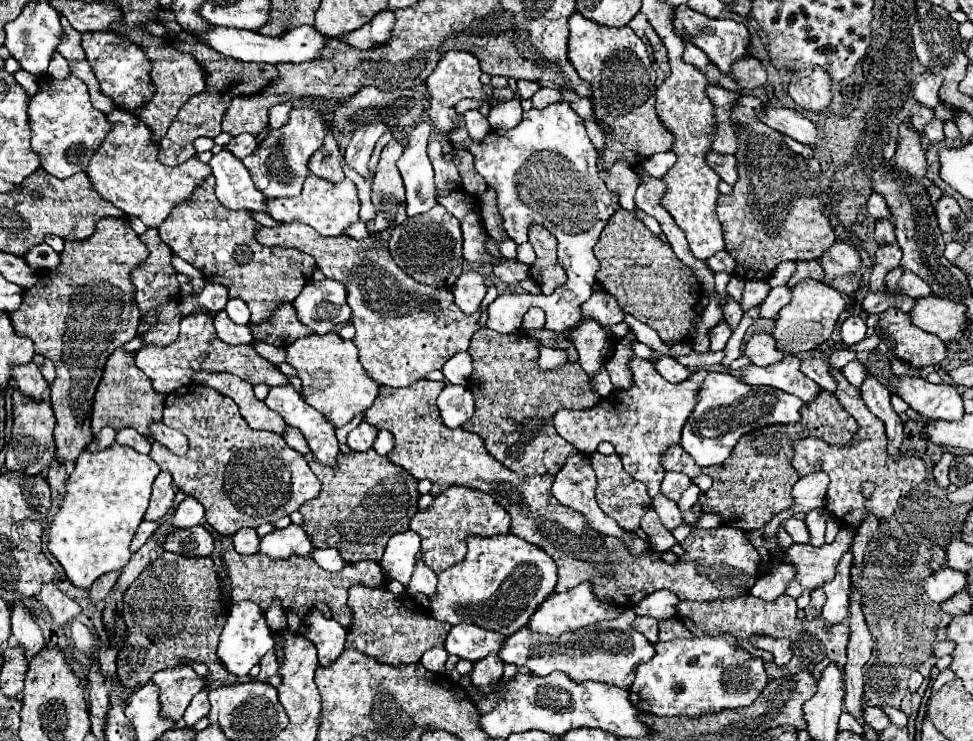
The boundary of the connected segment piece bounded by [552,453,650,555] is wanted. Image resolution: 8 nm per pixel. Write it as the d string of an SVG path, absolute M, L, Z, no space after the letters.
M578 453L578 455L568 457L566 463L564 463L564 467L558 471L558 475L556 475L554 483L552 483L552 495L554 495L562 505L566 505L566 507L570 507L570 509L582 513L584 519L586 519L586 523L588 523L592 529L602 531L604 535L614 535L614 537L618 537L618 539L620 539L622 543L626 543L626 547L628 547L630 551L634 551L636 555L638 555L638 553L640 553L640 555L642 555L642 553L650 553L650 545L648 545L644 539L640 539L636 533L622 531L622 529L618 527L618 523L614 523L614 519L610 519L608 515L602 513L602 509L598 507L598 503L596 503L596 499L594 499L594 491L596 491L596 475L594 475L594 469L590 467L588 455Z

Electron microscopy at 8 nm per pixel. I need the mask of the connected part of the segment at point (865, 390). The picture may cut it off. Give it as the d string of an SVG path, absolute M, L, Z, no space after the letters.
M868 375L860 387L862 399L868 403L868 407L884 421L888 437L890 437L890 453L896 457L902 447L902 423L896 411L890 405L890 391L874 377Z

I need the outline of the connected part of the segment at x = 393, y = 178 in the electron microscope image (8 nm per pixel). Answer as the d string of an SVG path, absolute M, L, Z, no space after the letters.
M392 139L382 151L372 179L372 203L376 207L376 221L370 225L370 233L396 227L406 219L406 189L396 167L402 151L404 145L396 139Z

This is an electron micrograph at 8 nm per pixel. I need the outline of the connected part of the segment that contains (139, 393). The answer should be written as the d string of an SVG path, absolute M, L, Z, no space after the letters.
M120 347L108 357L104 375L94 395L92 433L98 435L104 427L112 427L114 431L120 431L124 427L134 427L140 435L150 437L150 425L162 421L164 401L166 401L166 393L154 391L152 381L146 379L146 373L142 373L136 367L134 351L124 351L124 347Z

